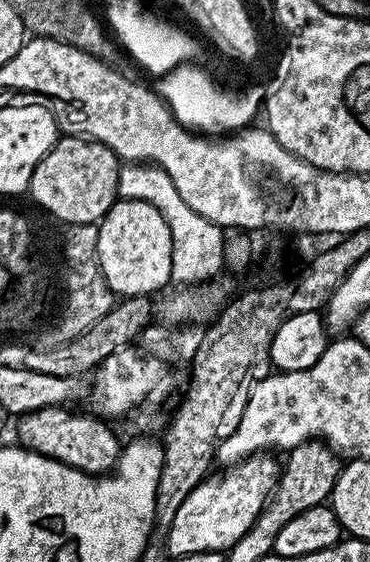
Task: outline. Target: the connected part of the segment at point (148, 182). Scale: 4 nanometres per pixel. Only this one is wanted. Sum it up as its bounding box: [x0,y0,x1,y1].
[117,163,224,287]

